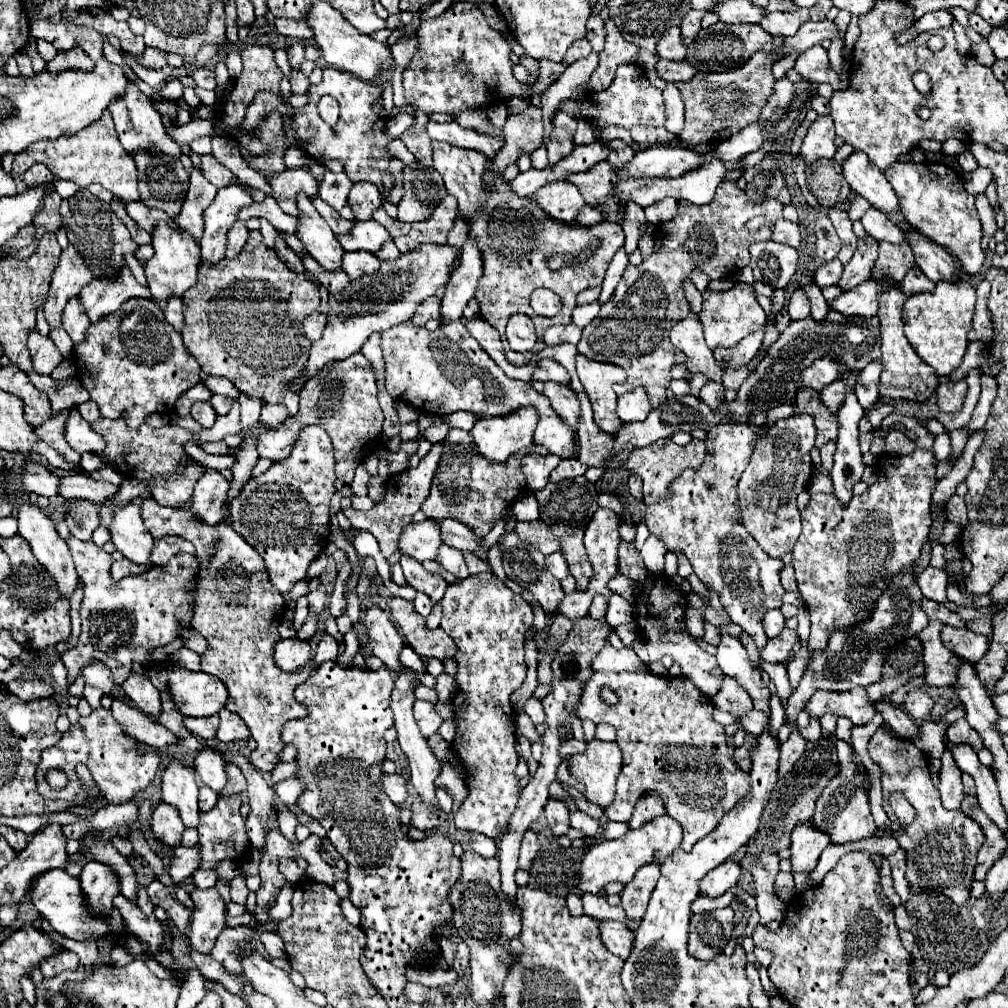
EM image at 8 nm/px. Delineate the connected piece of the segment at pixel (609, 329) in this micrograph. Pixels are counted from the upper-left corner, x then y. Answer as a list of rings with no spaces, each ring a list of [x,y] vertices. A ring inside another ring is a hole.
[[[722,181],[712,203],[694,205],[678,201],[678,215],[656,227],[654,253],[644,259],[642,265],[626,267],[612,299],[608,299],[600,315],[584,327],[582,339],[578,341],[578,353],[594,361],[618,365],[626,371],[626,381],[614,387],[618,395],[632,391],[632,387],[648,387],[652,407],[664,403],[666,389],[672,381],[670,367],[684,363],[684,353],[676,349],[668,337],[672,325],[690,315],[690,305],[680,289],[682,281],[688,279],[694,269],[702,269],[712,279],[720,279],[746,267],[750,261],[748,247],[756,241],[768,241],[776,219],[782,217],[782,203],[769,199],[754,202],[746,197],[736,181]],[[756,215],[771,221],[760,231],[748,231],[746,223]]]

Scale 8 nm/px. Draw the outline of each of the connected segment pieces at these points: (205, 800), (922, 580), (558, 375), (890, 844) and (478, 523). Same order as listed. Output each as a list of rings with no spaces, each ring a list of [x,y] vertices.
[[[200,787],[200,811],[210,811],[218,801],[218,795],[210,787]]]
[[[924,569],[920,575],[918,575],[918,587],[922,591],[924,597],[932,599],[932,601],[938,601],[938,603],[944,603],[946,601],[946,587],[948,587],[948,579],[944,575],[942,569]]]
[[[542,359],[538,363],[534,375],[532,375],[532,381],[542,381],[542,383],[546,383],[546,381],[560,381],[560,383],[568,385],[570,383],[570,375],[558,361]]]
[[[888,835],[854,841],[852,847],[854,847],[854,851],[866,851],[870,855],[884,855],[884,857],[888,857],[900,849],[898,841],[894,837],[888,837]]]
[[[452,429],[444,439],[442,457],[432,479],[432,491],[424,501],[422,511],[430,519],[452,517],[472,527],[476,535],[484,537],[494,527],[504,509],[508,509],[524,489],[526,481],[524,473],[520,471],[520,455],[512,455],[512,459],[504,463],[488,461],[478,453],[470,431]]]

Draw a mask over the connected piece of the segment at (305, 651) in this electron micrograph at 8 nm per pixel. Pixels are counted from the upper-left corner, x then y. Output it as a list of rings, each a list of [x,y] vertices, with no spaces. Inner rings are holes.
[[[278,639],[274,661],[282,671],[298,671],[310,661],[310,643],[302,639]]]

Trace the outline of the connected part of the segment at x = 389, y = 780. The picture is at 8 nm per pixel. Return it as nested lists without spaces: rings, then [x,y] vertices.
[[[384,773],[382,775],[382,789],[384,789],[384,793],[390,797],[390,801],[394,805],[400,807],[400,805],[406,803],[408,791],[406,791],[406,779],[402,775],[396,775],[396,773],[388,775],[388,773]]]

